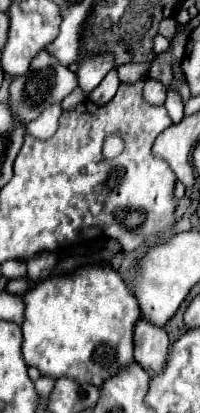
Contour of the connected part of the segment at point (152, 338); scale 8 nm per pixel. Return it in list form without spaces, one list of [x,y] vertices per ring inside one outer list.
[[[144,318],[138,320],[134,326],[134,360],[146,368],[148,372],[156,374],[162,370],[168,354],[168,334],[164,328],[158,328]]]

